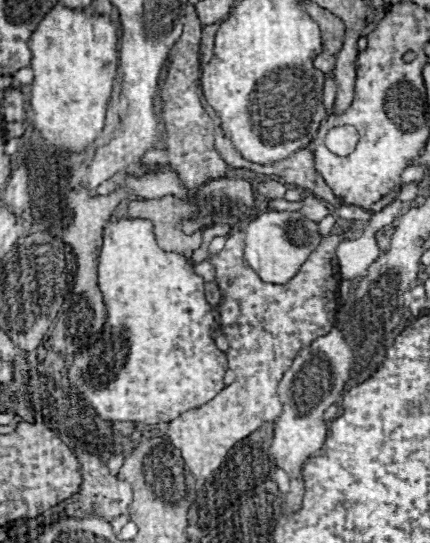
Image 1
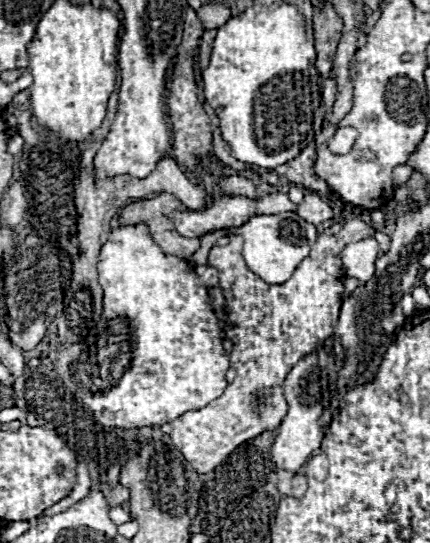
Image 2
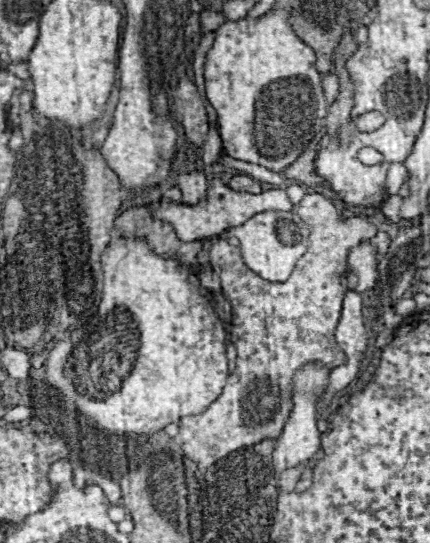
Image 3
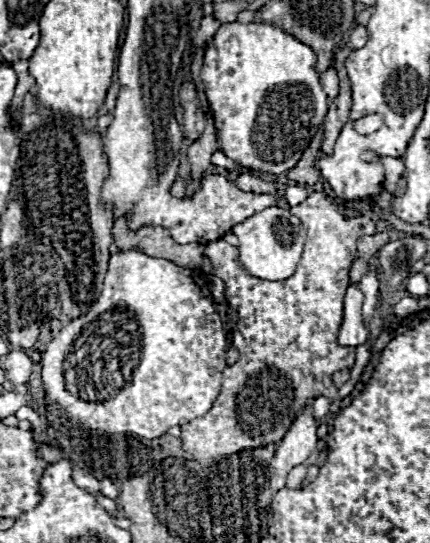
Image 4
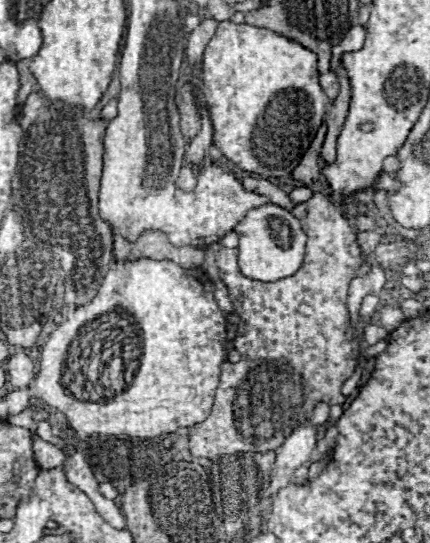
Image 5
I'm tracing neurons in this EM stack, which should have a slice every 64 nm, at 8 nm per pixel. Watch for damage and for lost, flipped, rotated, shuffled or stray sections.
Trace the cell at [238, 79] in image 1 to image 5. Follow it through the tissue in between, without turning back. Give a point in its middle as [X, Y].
[262, 90]

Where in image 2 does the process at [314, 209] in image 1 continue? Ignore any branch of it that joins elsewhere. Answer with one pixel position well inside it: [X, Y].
[312, 209]

